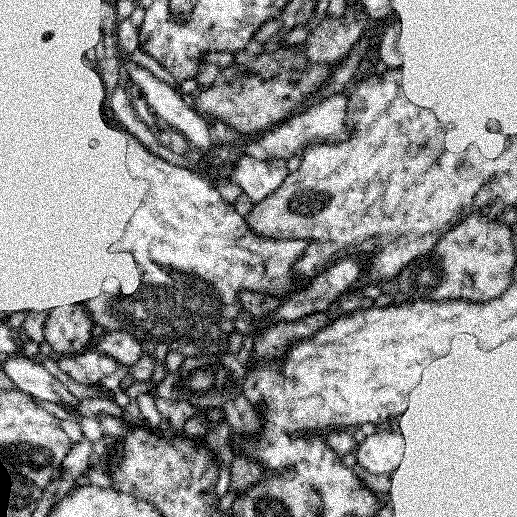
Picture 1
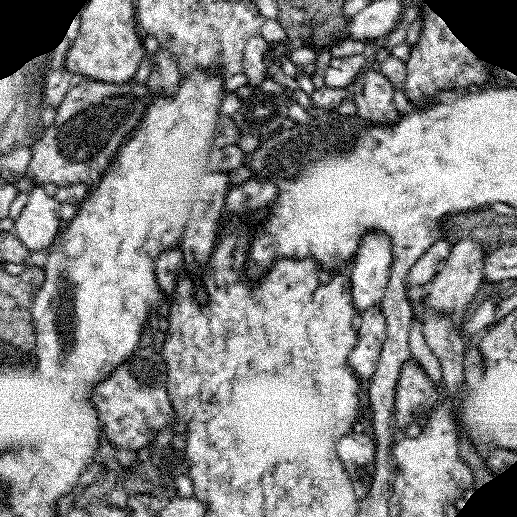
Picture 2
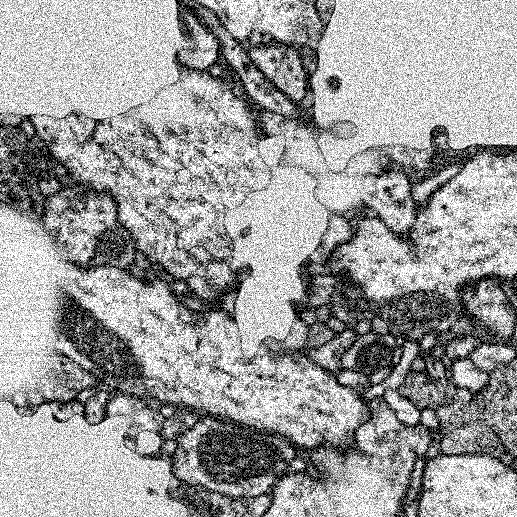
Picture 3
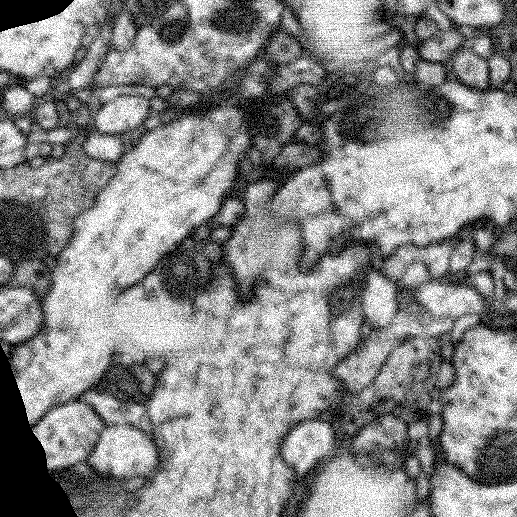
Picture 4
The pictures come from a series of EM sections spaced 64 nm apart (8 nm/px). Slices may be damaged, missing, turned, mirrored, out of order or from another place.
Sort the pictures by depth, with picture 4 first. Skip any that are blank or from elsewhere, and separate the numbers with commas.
4, 1, 2, 3

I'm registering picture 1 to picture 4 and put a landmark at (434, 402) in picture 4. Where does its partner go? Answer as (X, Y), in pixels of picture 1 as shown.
(260, 49)

